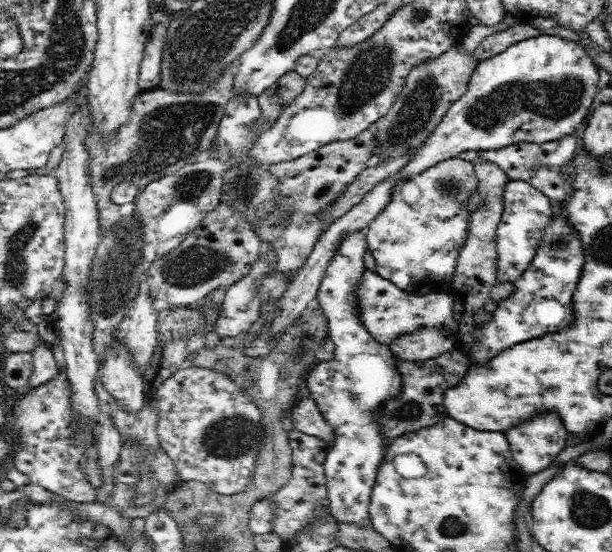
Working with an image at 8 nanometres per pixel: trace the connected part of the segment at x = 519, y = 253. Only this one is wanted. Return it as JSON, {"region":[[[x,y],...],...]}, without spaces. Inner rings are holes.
{"region":[[[510,178],[507,180],[503,192],[501,223],[498,223],[497,226],[497,273],[495,278],[497,282],[516,281],[522,276],[522,272],[526,272],[529,263],[538,250],[538,244],[542,242],[544,230],[550,226],[552,220],[552,204],[550,204],[550,199],[542,191],[536,189],[534,185],[530,184],[530,181],[512,180]]]}

